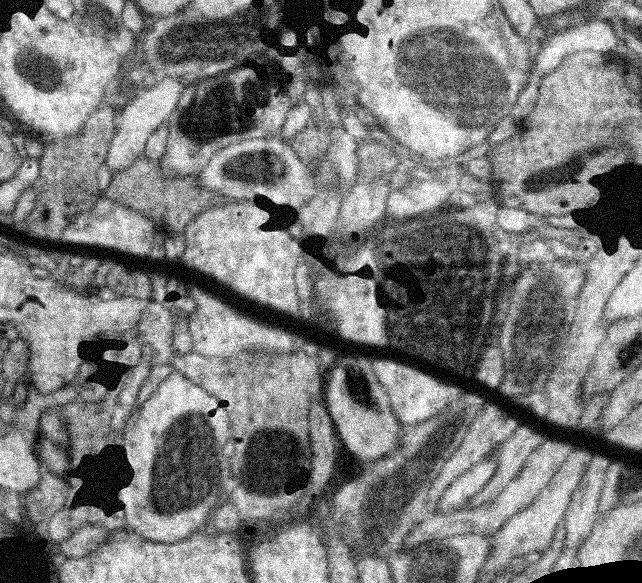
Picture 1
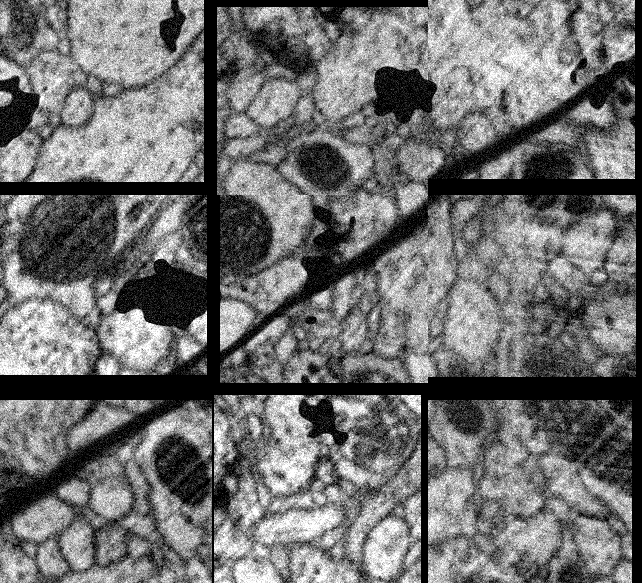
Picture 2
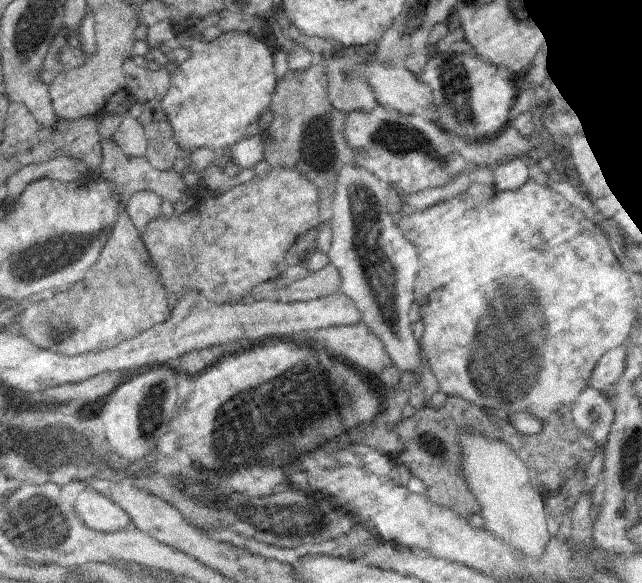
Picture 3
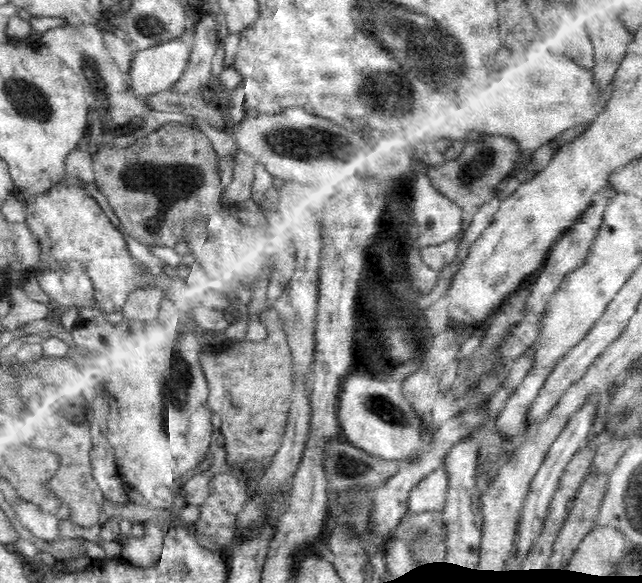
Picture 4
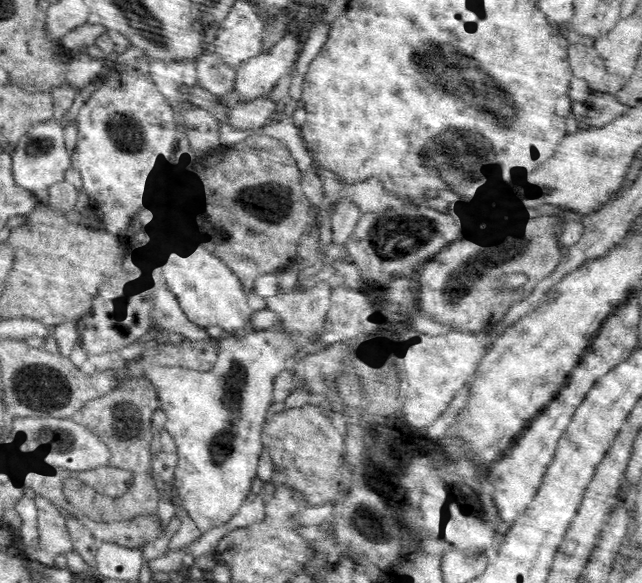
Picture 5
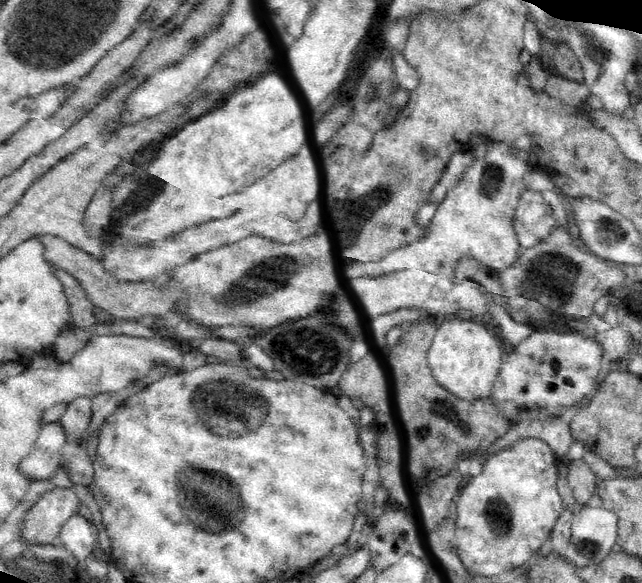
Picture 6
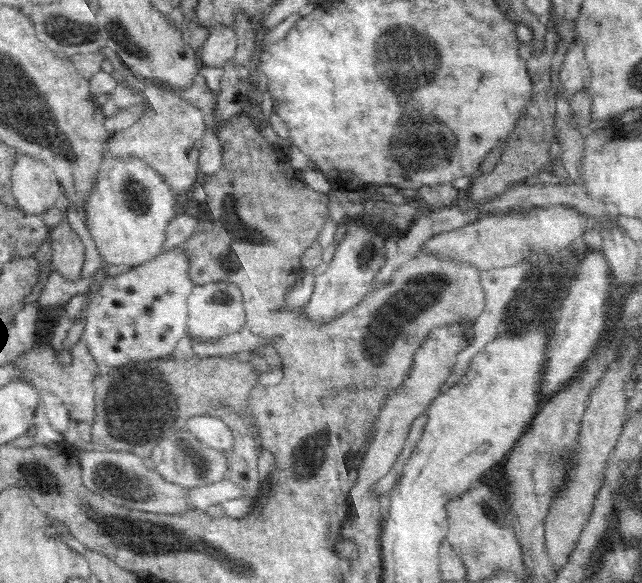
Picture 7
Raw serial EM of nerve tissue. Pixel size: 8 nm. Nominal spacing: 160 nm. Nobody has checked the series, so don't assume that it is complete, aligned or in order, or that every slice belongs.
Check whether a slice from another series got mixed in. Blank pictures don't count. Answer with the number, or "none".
2

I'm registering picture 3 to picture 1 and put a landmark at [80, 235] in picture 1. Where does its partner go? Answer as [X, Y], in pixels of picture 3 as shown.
[229, 59]

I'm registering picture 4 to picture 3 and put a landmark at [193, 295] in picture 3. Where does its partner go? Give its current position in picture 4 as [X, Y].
[271, 313]

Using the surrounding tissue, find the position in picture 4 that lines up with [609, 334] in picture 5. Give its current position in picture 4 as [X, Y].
[555, 264]

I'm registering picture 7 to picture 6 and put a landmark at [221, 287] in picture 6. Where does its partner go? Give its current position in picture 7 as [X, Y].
[479, 256]

